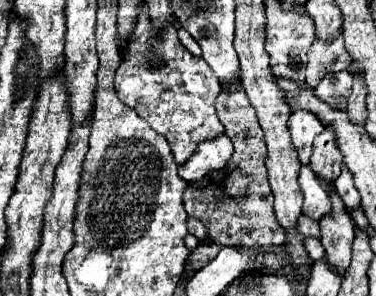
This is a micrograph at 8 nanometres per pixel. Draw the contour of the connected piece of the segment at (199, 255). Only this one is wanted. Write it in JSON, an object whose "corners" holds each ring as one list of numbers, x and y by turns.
{"corners":[[241,85,237,91,221,87,215,107,227,137,233,141,235,153,223,169,207,173,199,183,189,183,183,193,183,205,187,215,197,217,207,227,207,241,199,243,193,251,189,251,189,257,185,261,185,273,193,273,205,267,205,263,209,263,221,247,251,249,285,243,285,231,277,225,273,215,273,193,267,181,265,167,267,149,255,109,251,107]]}

